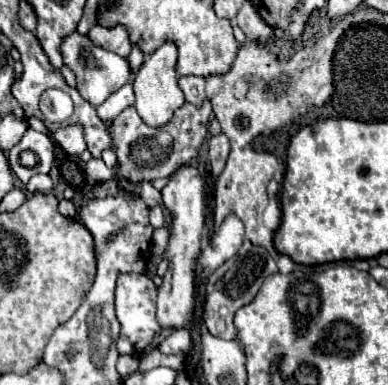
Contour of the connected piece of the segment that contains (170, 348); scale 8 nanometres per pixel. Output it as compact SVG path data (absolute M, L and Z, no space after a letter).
M179 329L168 336L159 346L158 350L164 355L174 355L190 347L190 337L186 337L188 329Z

